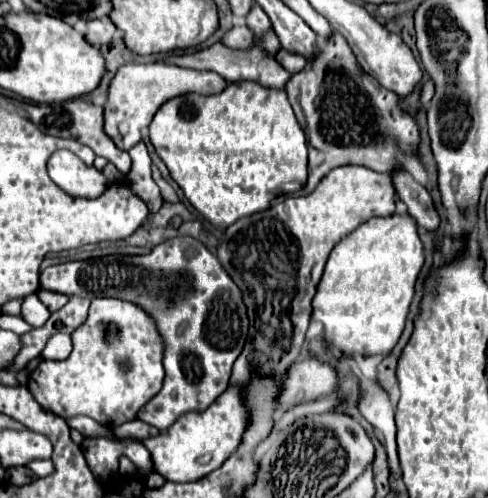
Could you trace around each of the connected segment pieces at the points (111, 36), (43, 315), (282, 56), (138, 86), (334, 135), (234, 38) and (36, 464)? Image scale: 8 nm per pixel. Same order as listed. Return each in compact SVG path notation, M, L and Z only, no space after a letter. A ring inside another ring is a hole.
M104 16L100 20L90 20L86 38L94 46L108 45L112 40L122 40L124 42L123 32L112 24L108 16Z
M28 294L22 300L22 318L30 326L42 326L48 320L48 308L42 306L42 302L36 298L36 294Z
M280 50L276 60L288 70L288 72L302 72L306 68L306 58L298 56L298 54L290 54L286 50Z
M154 62L154 64L128 64L116 72L116 78L108 90L108 102L104 108L106 120L106 134L114 140L114 144L122 150L130 150L136 142L142 140L142 132L152 122L156 110L182 94L198 92L202 96L212 96L222 92L228 82L216 72L198 72L182 66L174 66L168 62Z
M338 32L324 44L324 48L320 50L320 58L312 60L312 72L292 76L292 82L288 82L286 86L286 94L306 134L306 144L308 144L308 160L310 160L308 184L302 188L302 192L298 192L300 196L310 194L318 186L318 182L336 166L358 164L376 172L392 172L396 166L400 166L396 158L398 148L416 150L420 142L416 122L398 108L398 96L392 90L386 90L384 86L380 86L376 78L372 78L362 70L350 46L344 42L344 38Z
M234 26L224 38L222 44L228 48L238 48L238 50L248 50L256 44L256 34L248 26Z
M34 460L32 464L26 464L28 470L32 470L36 476L48 476L52 472L52 462L50 460Z

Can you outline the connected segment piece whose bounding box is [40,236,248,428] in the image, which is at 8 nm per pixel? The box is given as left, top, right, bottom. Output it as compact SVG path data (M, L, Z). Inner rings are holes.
M188 236L172 238L158 244L152 252L142 256L122 256L108 254L102 258L90 260L72 260L56 266L48 266L40 276L40 286L46 290L56 290L68 296L84 296L84 298L120 298L140 306L158 328L158 334L164 342L164 384L162 390L138 412L138 418L156 428L170 428L182 414L202 412L206 410L226 388L234 360L238 358L244 338L248 334L248 316L246 306L242 302L242 294L238 286L228 278L226 270L220 266L218 258L208 252L208 248Z

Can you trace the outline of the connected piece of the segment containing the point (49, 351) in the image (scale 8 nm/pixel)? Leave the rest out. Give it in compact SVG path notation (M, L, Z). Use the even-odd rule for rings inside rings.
M58 332L56 336L52 336L46 344L46 348L42 350L42 358L46 360L64 360L68 358L72 352L72 342L70 342L70 336Z

